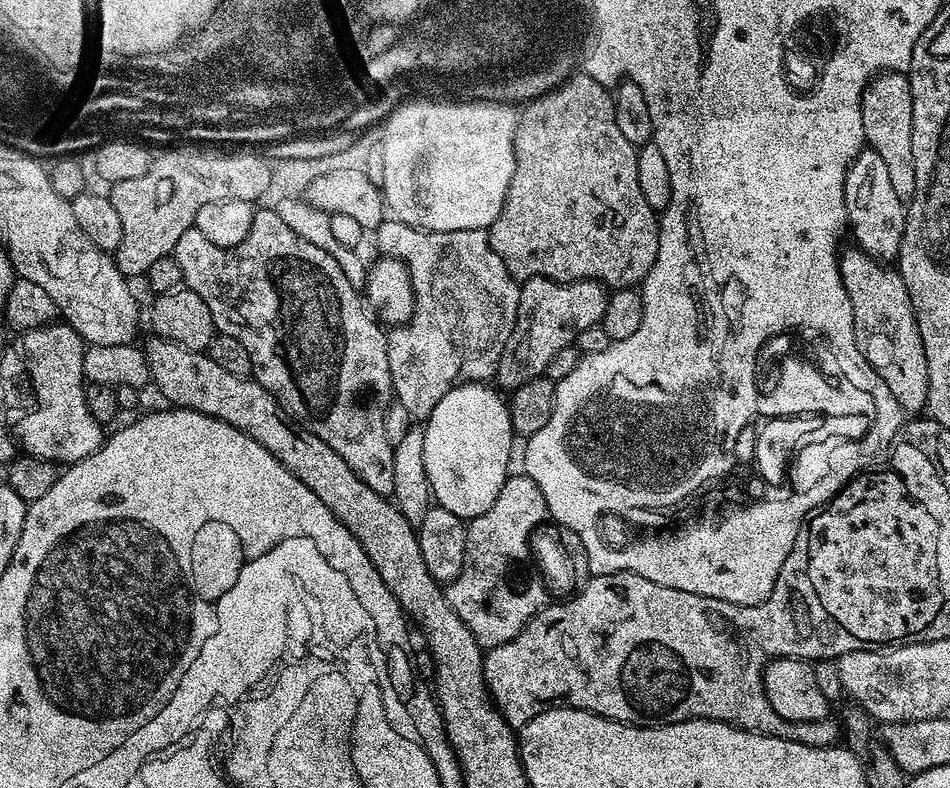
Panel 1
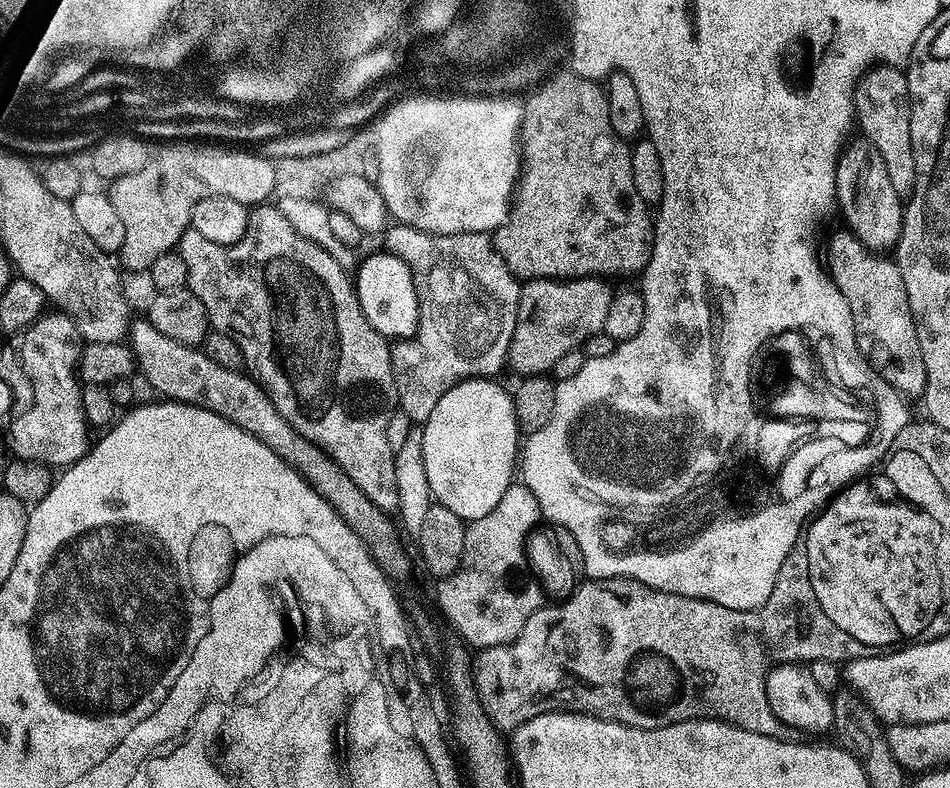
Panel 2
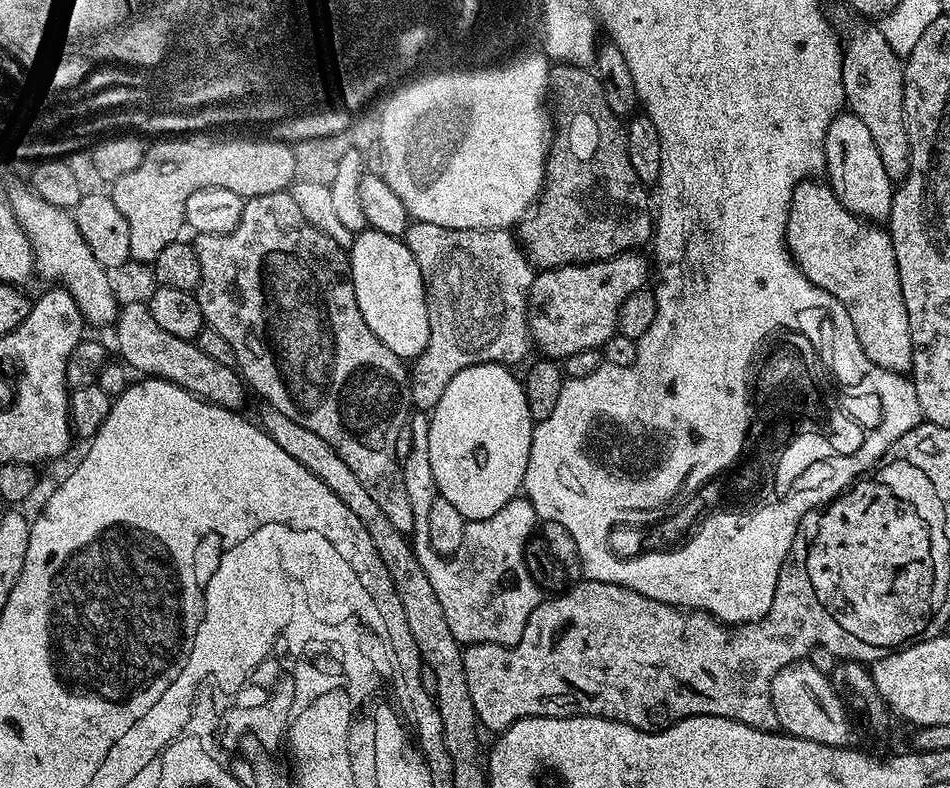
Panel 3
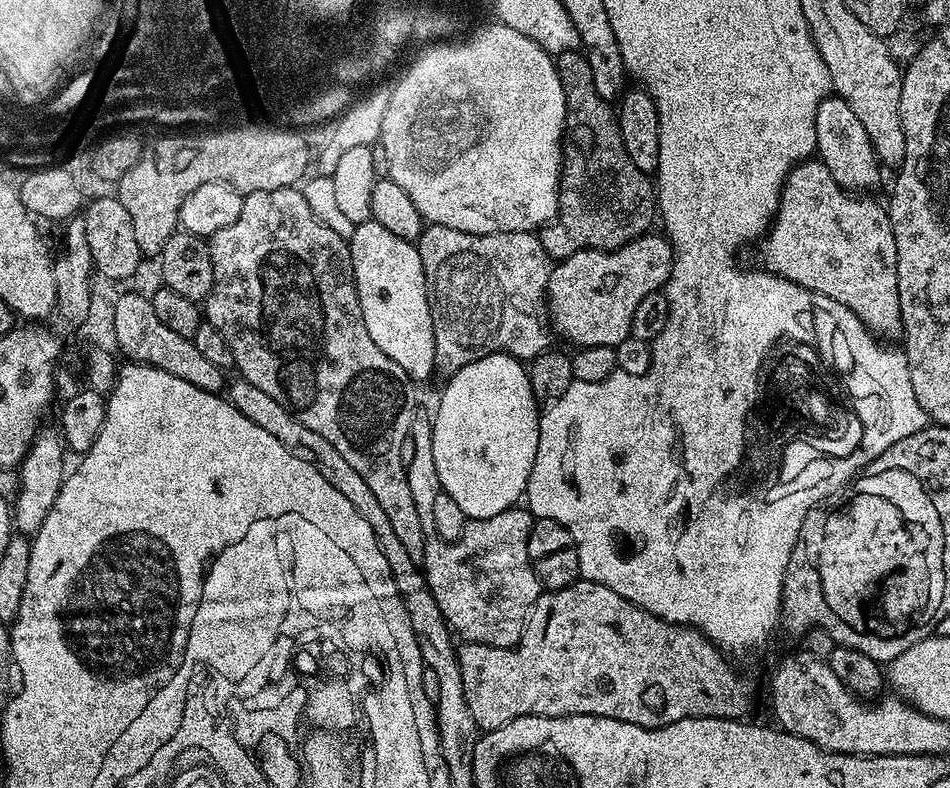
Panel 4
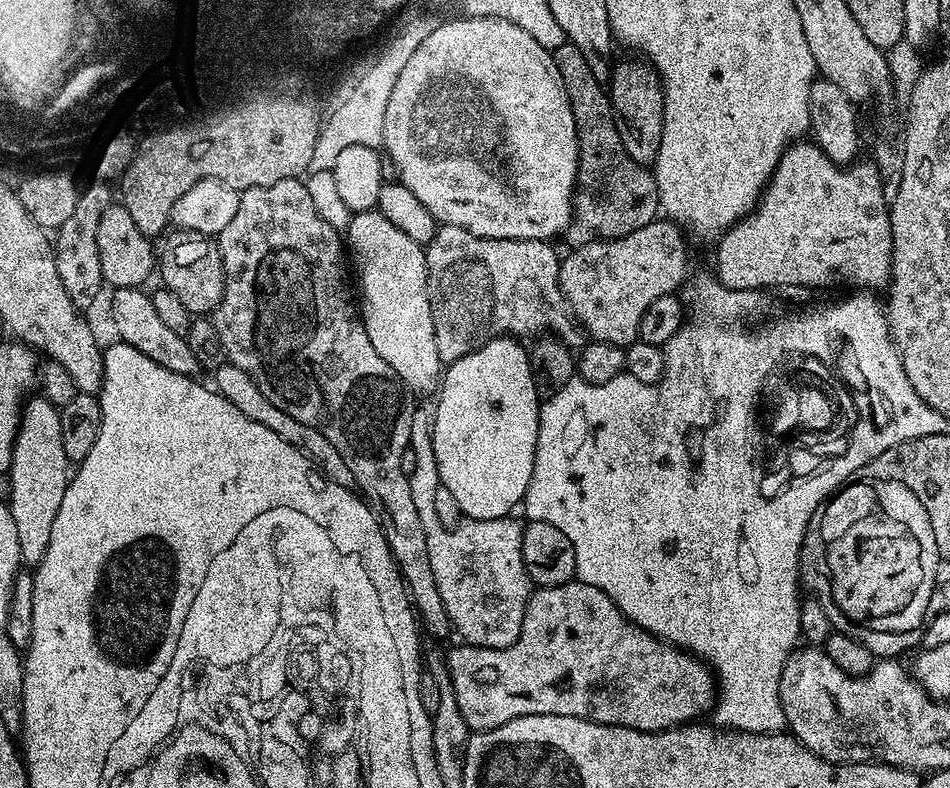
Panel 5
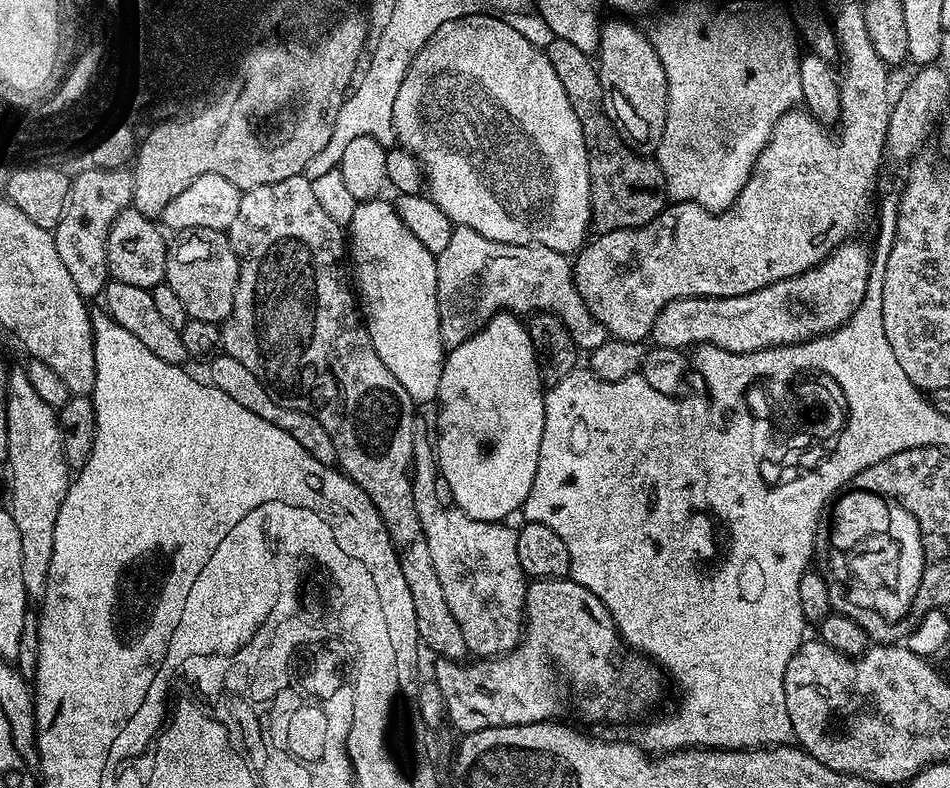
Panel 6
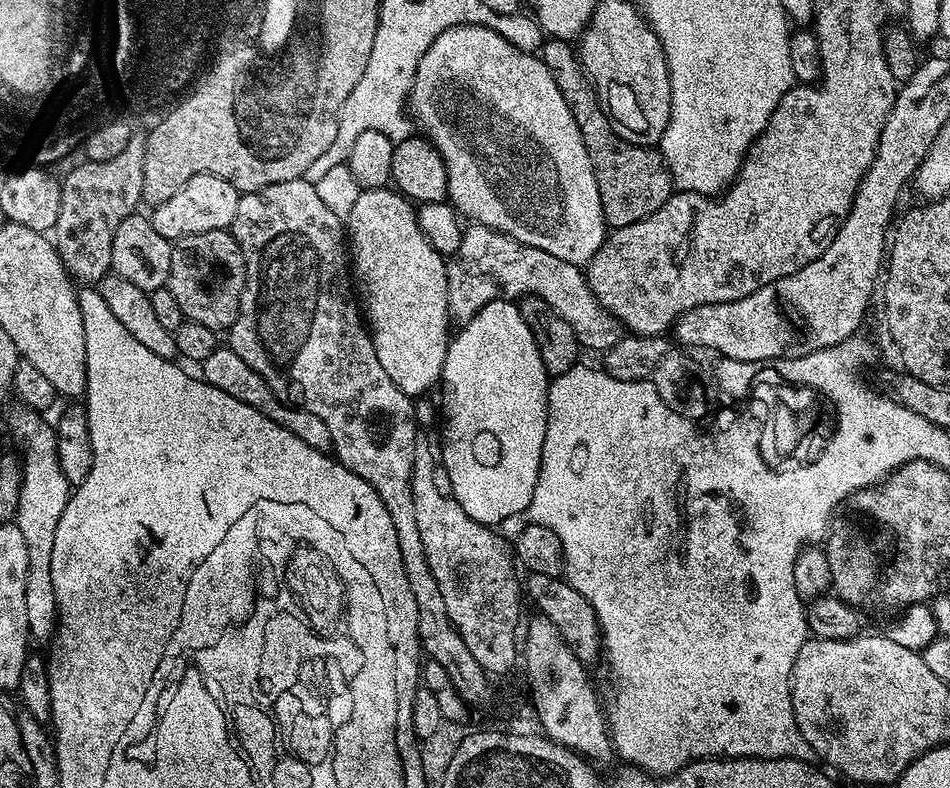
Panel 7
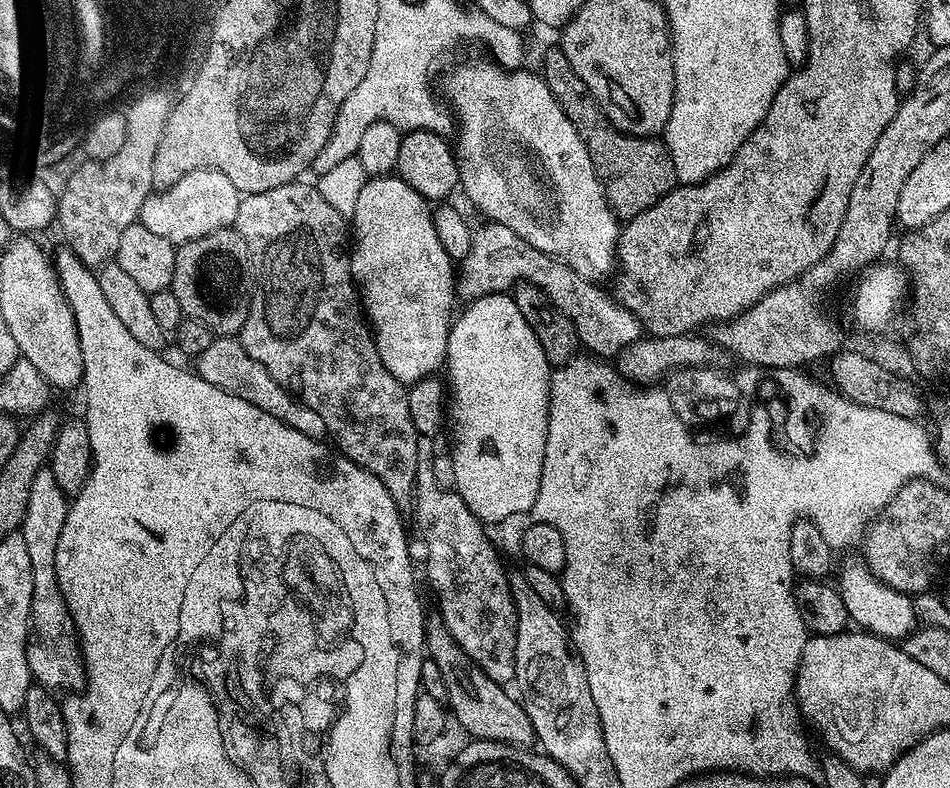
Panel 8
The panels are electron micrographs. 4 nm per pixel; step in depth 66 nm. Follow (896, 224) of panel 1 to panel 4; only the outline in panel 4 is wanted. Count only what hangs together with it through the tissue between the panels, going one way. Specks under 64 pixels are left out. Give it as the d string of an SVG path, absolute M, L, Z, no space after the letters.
M829 94L818 106L816 115L816 152L819 159L830 170L834 182L838 182L849 192L867 193L880 180L882 165L874 146L870 142L870 134L866 134L862 122L854 115L854 110L846 106L840 96Z

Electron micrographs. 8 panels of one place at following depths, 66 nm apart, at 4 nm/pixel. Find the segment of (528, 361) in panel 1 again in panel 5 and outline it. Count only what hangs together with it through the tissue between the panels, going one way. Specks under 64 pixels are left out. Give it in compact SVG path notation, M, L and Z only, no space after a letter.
M657 218L642 226L642 230L634 230L634 234L573 247L572 253L561 259L560 288L564 292L564 299L568 302L571 315L592 340L610 342L623 349L637 341L642 314L646 314L650 302L654 302L654 298L673 295L689 279L688 244L684 236L685 229L679 224L667 218Z

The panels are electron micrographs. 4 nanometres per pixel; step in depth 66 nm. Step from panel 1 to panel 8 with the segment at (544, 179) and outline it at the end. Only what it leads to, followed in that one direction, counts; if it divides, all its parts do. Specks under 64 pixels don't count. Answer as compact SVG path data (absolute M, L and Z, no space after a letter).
M552 46L545 54L542 75L546 86L550 86L550 94L554 94L566 118L574 122L574 130L578 130L582 142L586 142L590 162L594 162L594 170L604 188L604 196L621 221L627 222L642 214L642 210L650 210L650 206L657 204L667 192L677 187L674 162L663 139L619 132L596 104L586 82L574 74L574 66L570 66L566 54L562 54L559 46Z

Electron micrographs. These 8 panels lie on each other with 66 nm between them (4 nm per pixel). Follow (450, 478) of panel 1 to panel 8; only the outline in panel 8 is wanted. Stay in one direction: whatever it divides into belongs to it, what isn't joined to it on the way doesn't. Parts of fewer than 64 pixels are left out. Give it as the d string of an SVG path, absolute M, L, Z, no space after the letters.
M495 292L471 301L464 313L457 315L448 332L448 350L446 353L447 383L450 385L450 428L452 424L452 449L450 455L454 466L454 491L466 502L468 509L485 525L491 526L499 520L508 520L511 516L520 516L531 513L534 498L538 498L538 486L542 482L542 462L546 454L546 434L548 433L548 403L550 402L550 382L554 371L549 364L546 354L542 354L542 346L538 338L534 338L534 330L530 330L530 322L522 318L522 310L518 310L516 301L511 295Z

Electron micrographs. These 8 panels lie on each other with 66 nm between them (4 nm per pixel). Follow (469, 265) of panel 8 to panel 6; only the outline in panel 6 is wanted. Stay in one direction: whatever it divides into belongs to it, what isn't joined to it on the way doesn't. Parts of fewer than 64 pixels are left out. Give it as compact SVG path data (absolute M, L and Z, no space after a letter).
M453 227L446 250L436 256L438 270L438 312L440 333L445 349L451 350L466 342L479 328L484 328L497 312L531 314L555 312L563 320L577 349L593 352L610 337L586 310L578 286L574 286L572 264L562 252L537 244L494 242L478 230Z

